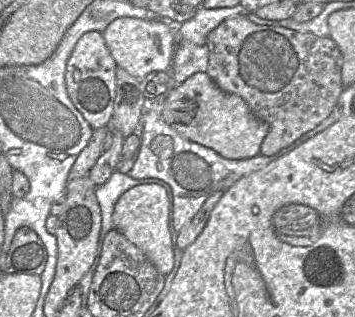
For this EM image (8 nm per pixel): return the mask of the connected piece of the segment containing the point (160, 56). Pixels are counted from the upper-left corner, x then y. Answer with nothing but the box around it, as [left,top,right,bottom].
[102,16,176,80]

